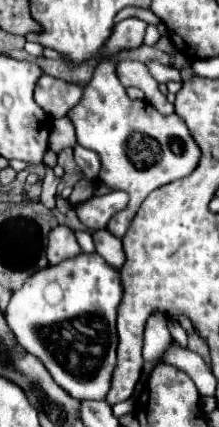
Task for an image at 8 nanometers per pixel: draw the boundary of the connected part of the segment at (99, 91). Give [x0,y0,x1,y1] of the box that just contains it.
[68,18,200,238]

